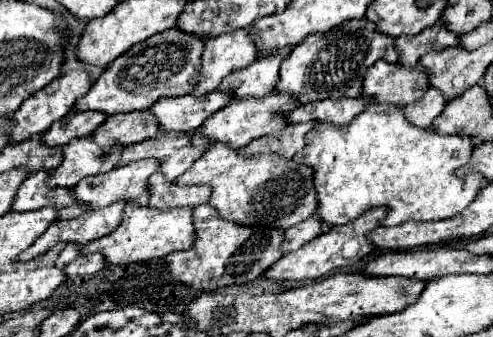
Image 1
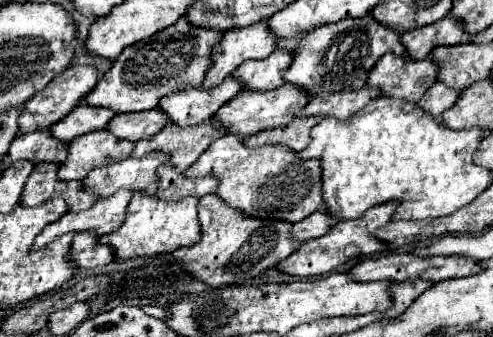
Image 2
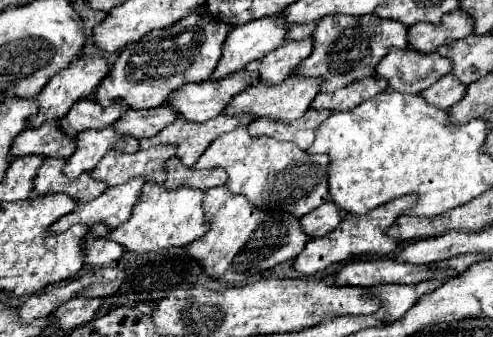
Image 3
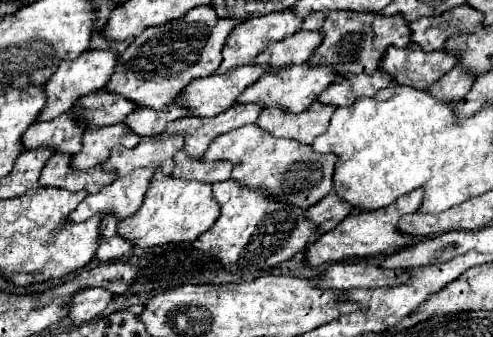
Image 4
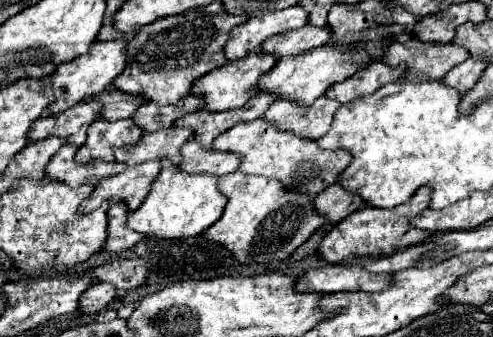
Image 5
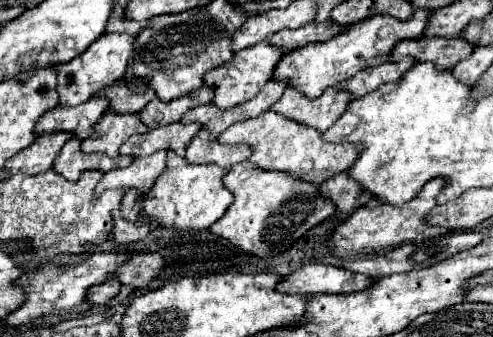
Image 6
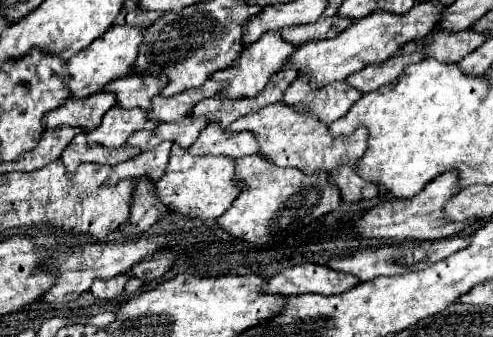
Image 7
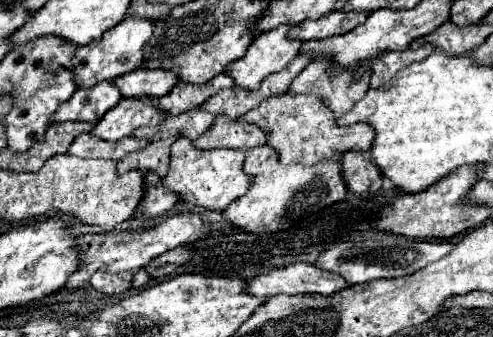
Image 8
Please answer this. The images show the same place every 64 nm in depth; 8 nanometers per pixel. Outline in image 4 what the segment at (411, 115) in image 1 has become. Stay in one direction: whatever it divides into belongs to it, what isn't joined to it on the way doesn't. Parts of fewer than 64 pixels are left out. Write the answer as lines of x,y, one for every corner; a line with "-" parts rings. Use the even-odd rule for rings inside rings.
454,66
448,74
444,74
432,88
430,92
436,94
436,98
446,100
446,102
456,102
466,96
466,92
472,88
476,80
476,74
470,72
468,68

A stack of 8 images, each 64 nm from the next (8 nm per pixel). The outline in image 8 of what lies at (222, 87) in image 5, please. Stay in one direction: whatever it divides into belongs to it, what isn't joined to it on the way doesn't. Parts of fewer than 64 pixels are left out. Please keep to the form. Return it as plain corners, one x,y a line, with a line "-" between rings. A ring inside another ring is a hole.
290,24
262,32
250,44
246,56
228,64
226,74
234,78
238,88
256,90
264,76
272,72
280,72
300,54
302,42
292,40
288,36
288,30

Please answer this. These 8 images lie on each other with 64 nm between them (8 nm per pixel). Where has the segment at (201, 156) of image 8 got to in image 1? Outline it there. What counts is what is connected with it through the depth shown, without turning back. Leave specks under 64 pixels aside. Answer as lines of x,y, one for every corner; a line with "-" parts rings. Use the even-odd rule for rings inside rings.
126,204
122,224
108,236
98,238
94,242
88,242
84,246
84,252
102,252
106,262
110,264
130,264
130,262
146,262
154,258
164,258
170,252
176,250
188,250
194,244
194,222
192,222
192,206
184,208
150,208
150,206
138,206
138,204

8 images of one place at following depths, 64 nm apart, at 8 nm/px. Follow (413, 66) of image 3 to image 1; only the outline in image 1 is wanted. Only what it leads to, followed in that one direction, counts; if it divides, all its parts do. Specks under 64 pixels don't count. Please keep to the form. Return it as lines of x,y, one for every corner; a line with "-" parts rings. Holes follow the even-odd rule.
378,60
364,76
364,96
372,96
376,102
390,104
412,104
424,96
430,88
428,72
424,66
406,68
398,62
390,64
386,60

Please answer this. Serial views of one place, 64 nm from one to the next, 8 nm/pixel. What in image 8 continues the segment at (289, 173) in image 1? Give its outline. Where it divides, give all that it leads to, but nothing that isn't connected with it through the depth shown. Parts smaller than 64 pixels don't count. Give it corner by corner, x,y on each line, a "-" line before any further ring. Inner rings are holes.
284,92
280,96
270,96
266,100
262,100
254,110
250,110
240,120
248,120
248,122
254,122
254,124
260,124
260,128
264,128
268,132
268,142
274,144
274,148
278,150
280,160
286,160
286,162
316,164
318,160
322,160
326,156
340,154
340,152
346,152
350,148
356,148
356,150
372,148
372,142
374,142
374,128
370,124
356,122
356,124
350,124
350,126
340,126
336,122
334,112
324,104
324,100
320,96
312,96
312,94
290,94
290,92

